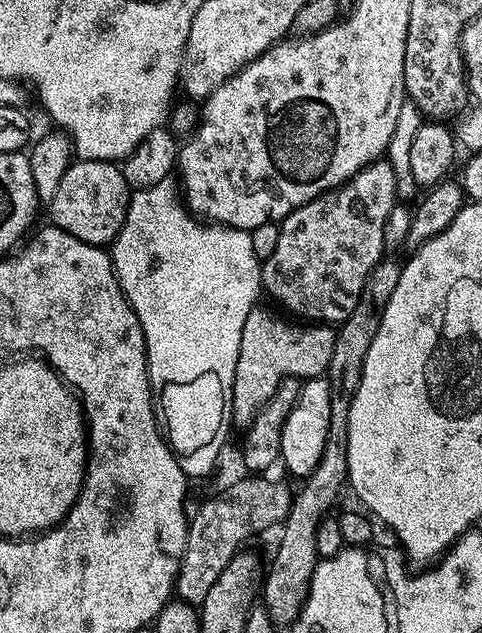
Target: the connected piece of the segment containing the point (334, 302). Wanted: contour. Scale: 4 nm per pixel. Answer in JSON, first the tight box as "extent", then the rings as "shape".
{"extent":[261,162,397,325],"shape":[[[385,162],[368,163],[362,171],[352,175],[343,185],[307,201],[307,205],[295,209],[285,219],[280,220],[279,242],[275,244],[275,253],[271,253],[271,257],[264,259],[261,264],[261,285],[264,294],[266,296],[269,294],[279,306],[286,307],[291,313],[290,316],[299,317],[295,315],[302,315],[300,317],[302,320],[316,321],[318,324],[328,325],[340,325],[344,319],[351,317],[352,311],[355,310],[355,304],[359,302],[359,293],[363,293],[363,281],[367,281],[371,269],[375,269],[375,265],[386,254],[385,226],[388,225],[389,214],[392,213],[393,206],[397,203],[397,171],[391,164]]]}

